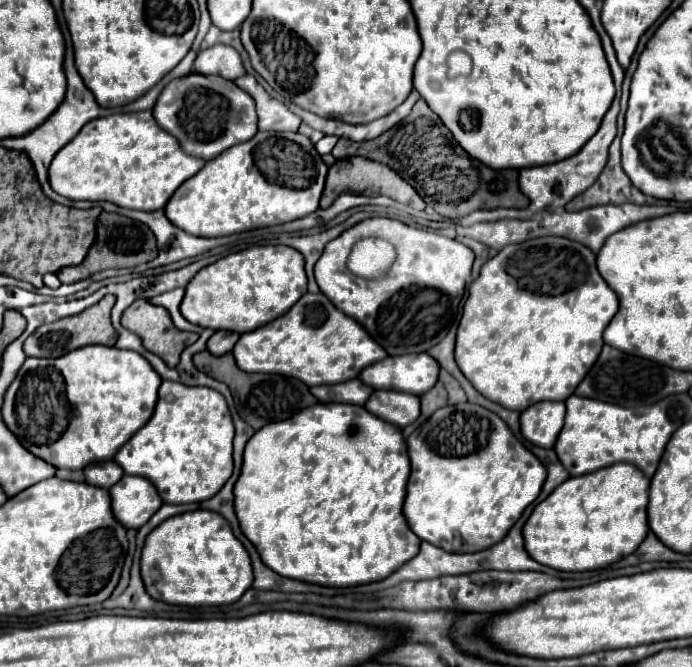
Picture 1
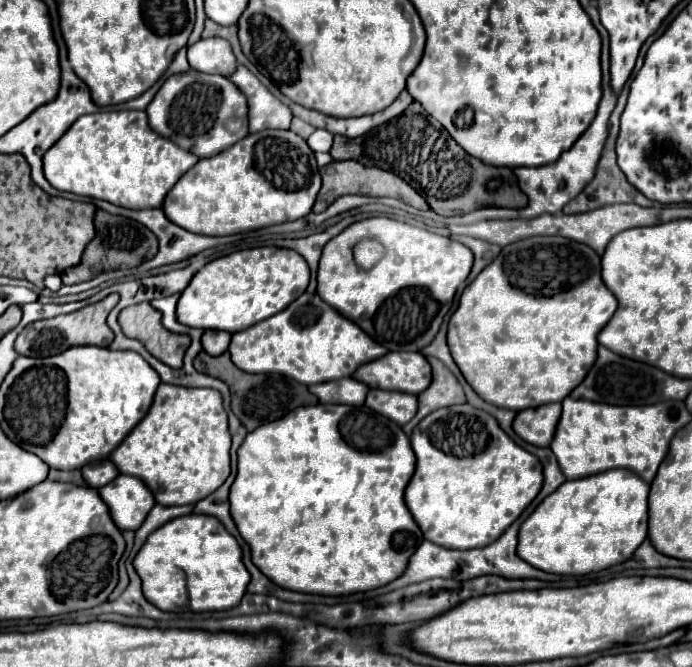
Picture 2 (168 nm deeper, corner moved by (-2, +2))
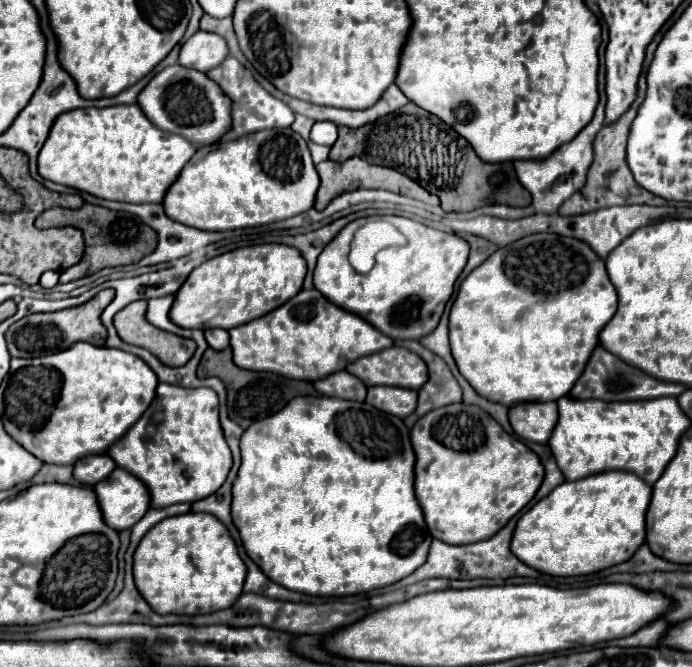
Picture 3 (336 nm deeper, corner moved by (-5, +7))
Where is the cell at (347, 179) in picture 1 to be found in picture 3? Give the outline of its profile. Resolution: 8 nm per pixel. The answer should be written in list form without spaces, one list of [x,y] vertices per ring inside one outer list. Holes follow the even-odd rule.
[[[352,157],[352,159],[346,159],[342,163],[336,163],[336,161],[324,161],[320,165],[316,165],[316,171],[320,175],[320,189],[316,193],[316,209],[322,211],[336,195],[344,193],[344,191],[350,191],[350,189],[356,189],[352,185],[384,185],[384,189],[388,191],[394,191],[394,193],[402,193],[406,197],[412,197],[412,199],[418,199],[418,201],[424,201],[428,205],[438,205],[438,199],[436,195],[424,191],[424,187],[420,187],[416,181],[408,179],[406,175],[394,171],[394,169],[388,169],[388,167],[378,167],[378,165],[370,165],[366,161],[362,161],[360,157]]]

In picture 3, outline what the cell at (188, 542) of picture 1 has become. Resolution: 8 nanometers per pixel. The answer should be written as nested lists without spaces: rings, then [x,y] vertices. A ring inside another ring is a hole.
[[[184,513],[156,523],[134,553],[134,579],[156,613],[214,613],[232,607],[242,595],[246,565],[220,519],[210,513]]]

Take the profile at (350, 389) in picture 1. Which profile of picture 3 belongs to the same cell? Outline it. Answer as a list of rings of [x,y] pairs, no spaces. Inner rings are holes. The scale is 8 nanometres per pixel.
[[[338,371],[332,373],[324,379],[318,379],[314,387],[328,397],[338,397],[338,399],[352,399],[352,401],[364,401],[366,399],[366,385],[350,375],[348,371]]]

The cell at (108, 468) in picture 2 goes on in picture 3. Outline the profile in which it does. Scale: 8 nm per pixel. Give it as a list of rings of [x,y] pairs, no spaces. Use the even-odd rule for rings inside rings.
[[[88,455],[74,463],[74,475],[84,485],[96,485],[106,479],[116,469],[116,463],[110,455]]]

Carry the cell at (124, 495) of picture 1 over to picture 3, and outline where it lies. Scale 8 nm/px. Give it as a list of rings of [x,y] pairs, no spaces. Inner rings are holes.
[[[114,469],[110,477],[94,485],[94,491],[100,509],[104,511],[106,507],[104,521],[110,527],[116,527],[116,531],[130,529],[150,509],[148,489],[140,479],[124,469]]]

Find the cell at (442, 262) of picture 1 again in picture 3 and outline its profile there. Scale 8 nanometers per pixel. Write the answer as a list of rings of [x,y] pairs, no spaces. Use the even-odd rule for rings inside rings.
[[[390,215],[390,219],[392,219],[392,225],[400,233],[404,233],[404,237],[408,239],[408,243],[404,247],[390,247],[390,249],[380,251],[376,255],[376,265],[370,273],[366,273],[366,275],[356,273],[352,269],[350,261],[348,261],[348,253],[350,253],[352,235],[364,225],[364,217],[354,219],[320,253],[318,265],[316,265],[316,271],[314,271],[314,287],[328,301],[336,303],[338,307],[342,307],[346,311],[352,311],[352,313],[360,315],[362,319],[366,319],[370,325],[374,325],[378,331],[382,331],[390,339],[394,339],[394,341],[398,341],[398,339],[416,339],[418,341],[418,339],[430,335],[436,329],[436,325],[438,325],[438,321],[444,313],[444,307],[446,307],[446,303],[448,303],[448,299],[454,291],[454,283],[456,283],[458,275],[462,273],[462,269],[466,267],[470,245],[468,245],[466,239],[458,237],[456,233],[444,233],[444,231],[426,227],[426,225],[416,223],[412,219],[406,219],[406,217]]]

